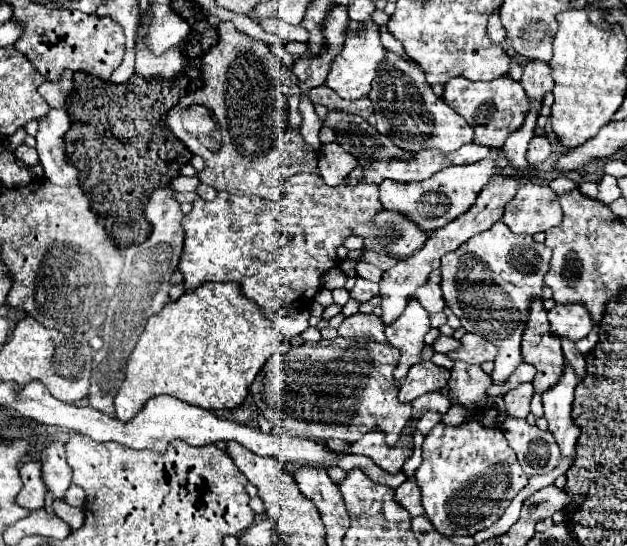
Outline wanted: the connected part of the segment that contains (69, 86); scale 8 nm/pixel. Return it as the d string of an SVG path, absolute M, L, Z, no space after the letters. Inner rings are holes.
M66 70L64 76L58 82L44 82L40 86L40 92L44 96L44 100L50 104L50 108L66 108L66 100L72 96L74 92L74 80L72 80L72 72Z

